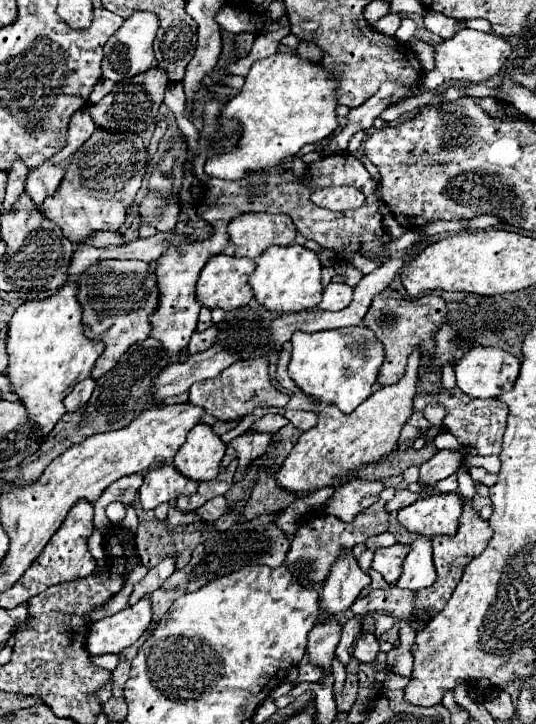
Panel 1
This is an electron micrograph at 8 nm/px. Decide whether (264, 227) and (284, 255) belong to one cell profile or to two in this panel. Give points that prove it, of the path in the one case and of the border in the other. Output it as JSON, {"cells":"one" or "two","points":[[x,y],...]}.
{"cells":"two","points":[[255,259],[260,257],[260,254],[270,246],[293,245]]}

